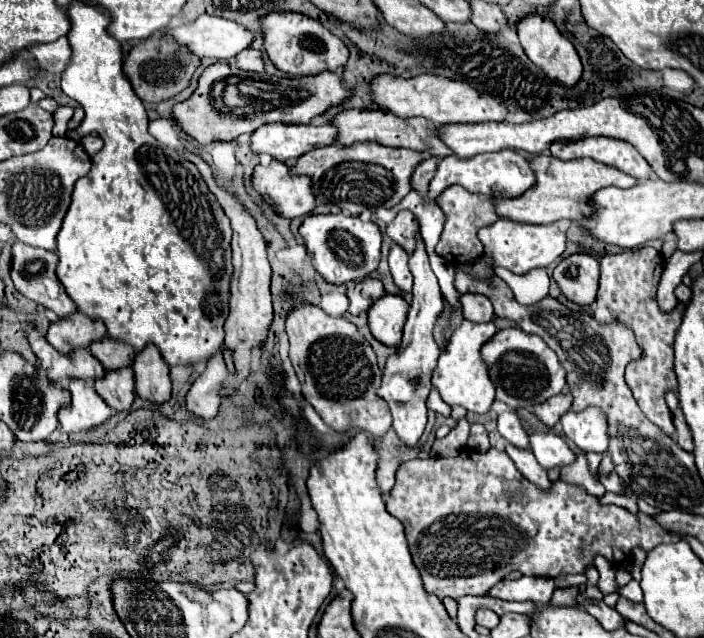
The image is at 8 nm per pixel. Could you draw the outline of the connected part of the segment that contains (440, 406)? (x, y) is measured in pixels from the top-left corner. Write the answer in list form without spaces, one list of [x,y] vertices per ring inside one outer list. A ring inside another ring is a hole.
[[[432,388],[426,401],[426,406],[429,410],[436,413],[442,414],[443,416],[449,417],[451,407],[448,406],[440,397],[439,393],[436,392],[435,388]]]

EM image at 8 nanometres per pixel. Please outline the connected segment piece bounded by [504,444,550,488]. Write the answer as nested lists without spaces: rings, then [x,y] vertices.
[[[506,444],[504,452],[508,454],[508,458],[516,464],[516,468],[536,486],[540,488],[550,488],[550,480],[546,476],[546,470],[536,462],[536,458],[532,456],[530,450],[522,450],[522,448],[516,448],[512,444]]]

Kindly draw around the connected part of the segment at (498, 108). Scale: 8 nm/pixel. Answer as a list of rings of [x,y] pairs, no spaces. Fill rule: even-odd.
[[[420,74],[410,80],[404,80],[398,76],[378,76],[372,82],[372,92],[374,92],[374,102],[380,108],[390,110],[400,118],[422,116],[436,126],[502,122],[506,120],[506,114],[508,114],[508,108],[500,104],[494,96],[476,92],[476,88],[472,88],[466,82],[448,80],[444,76],[434,76],[434,74]]]

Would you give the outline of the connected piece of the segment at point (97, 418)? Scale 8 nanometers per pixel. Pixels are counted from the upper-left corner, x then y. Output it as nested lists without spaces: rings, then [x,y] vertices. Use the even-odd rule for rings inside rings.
[[[70,380],[70,404],[60,408],[58,418],[64,432],[84,432],[104,424],[112,416],[112,408],[98,396],[92,382]]]

